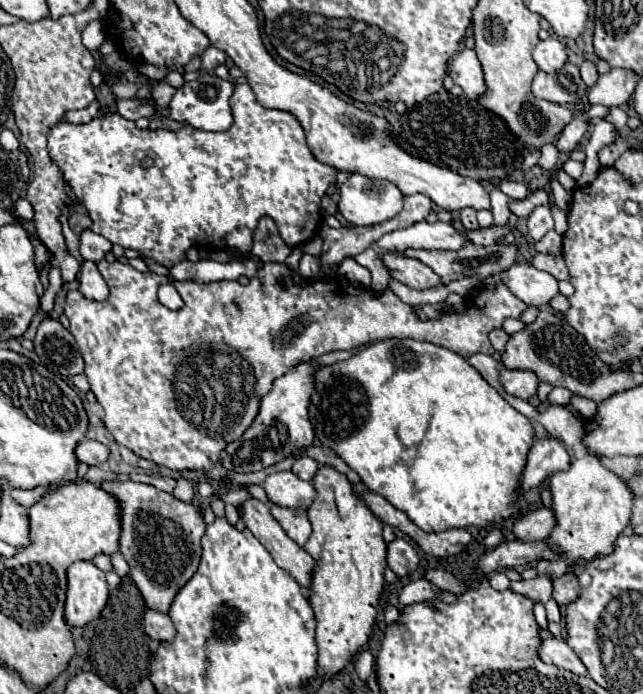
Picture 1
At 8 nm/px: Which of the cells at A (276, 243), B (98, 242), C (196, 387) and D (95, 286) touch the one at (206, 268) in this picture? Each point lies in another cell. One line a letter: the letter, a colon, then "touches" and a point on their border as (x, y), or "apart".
A: touches (256, 258)
B: apart
C: touches (202, 282)
D: apart

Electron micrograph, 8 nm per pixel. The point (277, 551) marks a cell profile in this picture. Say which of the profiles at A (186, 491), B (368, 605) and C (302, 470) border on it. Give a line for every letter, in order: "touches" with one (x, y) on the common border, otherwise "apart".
A: apart
B: touches (313, 567)
C: apart

